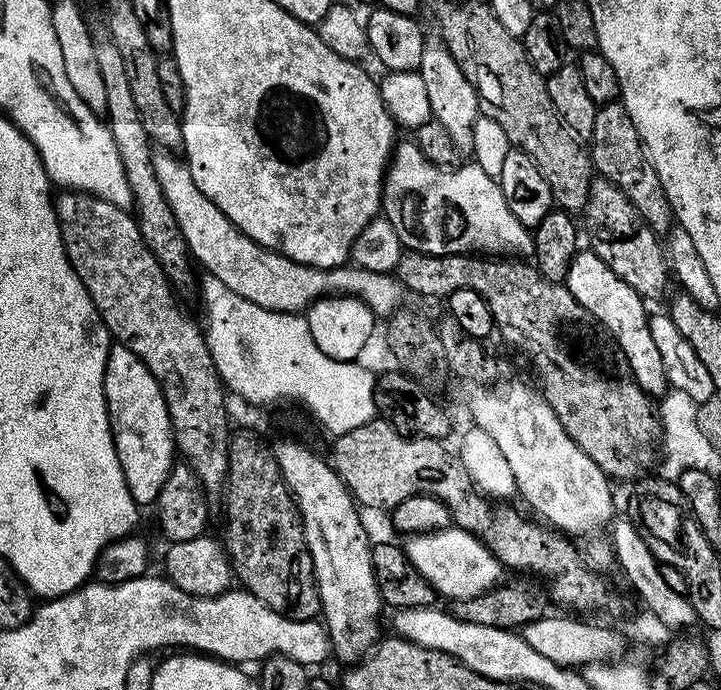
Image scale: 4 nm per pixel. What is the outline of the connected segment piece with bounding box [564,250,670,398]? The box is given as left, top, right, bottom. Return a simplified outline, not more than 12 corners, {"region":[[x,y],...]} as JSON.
{"region":[[591,250],[564,284],[611,334],[642,390],[670,385],[643,297]]}

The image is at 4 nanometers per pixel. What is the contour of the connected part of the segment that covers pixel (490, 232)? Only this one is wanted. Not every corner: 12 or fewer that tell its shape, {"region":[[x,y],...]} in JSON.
{"region":[[395,145],[382,216],[405,249],[533,255],[490,173]]}

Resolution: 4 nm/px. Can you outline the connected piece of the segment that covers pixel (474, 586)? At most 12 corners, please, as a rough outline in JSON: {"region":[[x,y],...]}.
{"region":[[473,532],[410,534],[402,549],[435,593],[468,600],[504,567]]}

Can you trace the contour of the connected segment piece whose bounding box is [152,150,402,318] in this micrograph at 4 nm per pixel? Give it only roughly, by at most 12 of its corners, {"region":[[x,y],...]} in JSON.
{"region":[[175,151],[158,184],[193,261],[234,294],[300,314],[358,296],[377,318],[402,307],[395,275],[311,268],[242,235]]}

